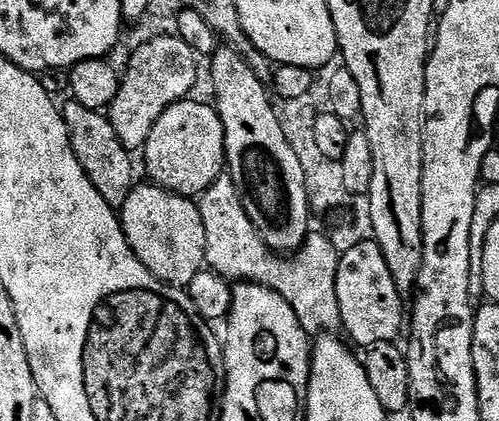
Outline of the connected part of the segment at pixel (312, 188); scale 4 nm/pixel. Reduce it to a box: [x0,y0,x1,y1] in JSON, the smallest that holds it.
[270,94,348,214]

